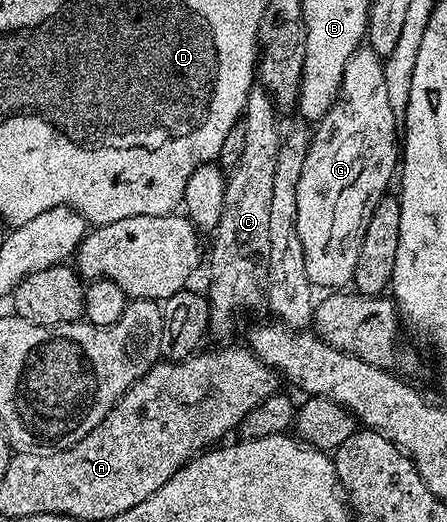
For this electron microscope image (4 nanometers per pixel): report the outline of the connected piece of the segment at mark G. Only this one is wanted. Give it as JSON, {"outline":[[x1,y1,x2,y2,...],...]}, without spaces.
{"outline":[[362,46,357,49,357,53,347,62,331,110,327,110,323,119,316,121,315,131,309,141,307,158,303,162,303,174,299,174,299,186,295,190,297,233,299,234,299,242,303,242,303,262,307,268,307,278,318,289,325,288,321,290,341,290,352,281,355,274,355,262,359,262,359,249,363,247,363,234,367,234,367,222,371,222,371,214,375,210,375,206,381,201,382,196,386,195,388,188,385,187,392,180,394,183,395,173,399,168,399,122,395,118,395,114,391,114,391,101,387,99,387,82,383,78,384,69,382,57,376,56,372,48]]}

